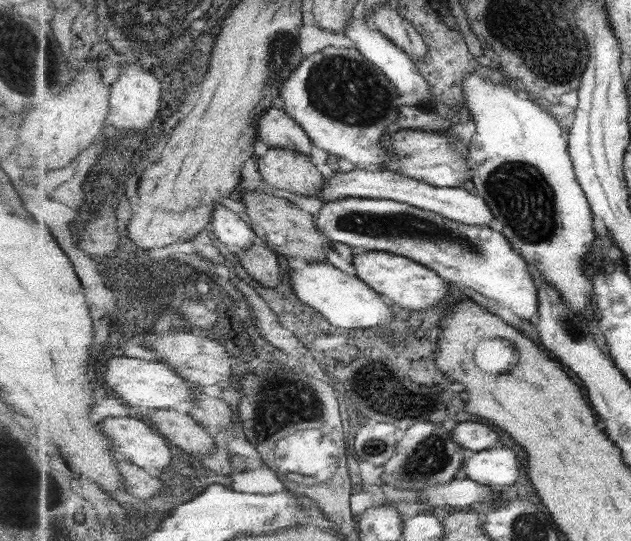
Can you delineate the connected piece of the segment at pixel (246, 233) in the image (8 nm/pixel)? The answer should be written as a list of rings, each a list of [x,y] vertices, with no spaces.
[[[223,203],[215,207],[211,231],[226,247],[236,251],[249,249],[259,240],[251,223]]]

